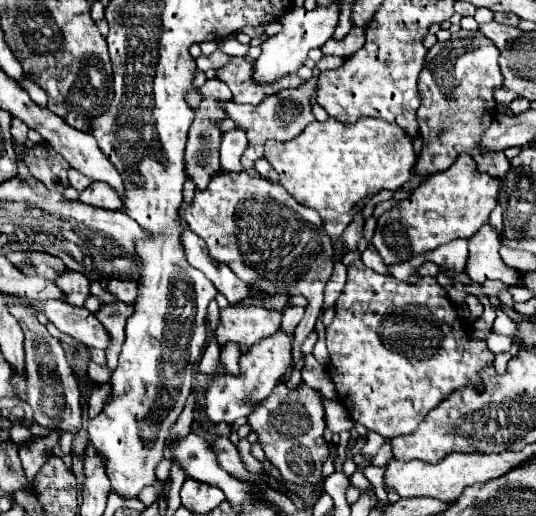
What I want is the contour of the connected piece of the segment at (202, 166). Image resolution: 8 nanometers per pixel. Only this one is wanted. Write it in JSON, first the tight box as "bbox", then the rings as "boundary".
{"bbox":[186,78,232,190],"boundary":[[[212,78],[212,80],[206,80],[206,84],[200,88],[200,94],[202,94],[202,104],[200,108],[196,110],[196,118],[194,118],[194,124],[190,126],[190,132],[188,132],[188,144],[186,144],[186,174],[196,182],[196,186],[202,190],[206,188],[208,180],[212,178],[214,172],[220,172],[222,166],[218,162],[218,144],[220,144],[220,130],[218,130],[218,122],[226,118],[222,106],[218,102],[222,100],[230,100],[232,98],[232,92],[230,88],[226,86],[226,82],[222,82],[220,78]]]}

